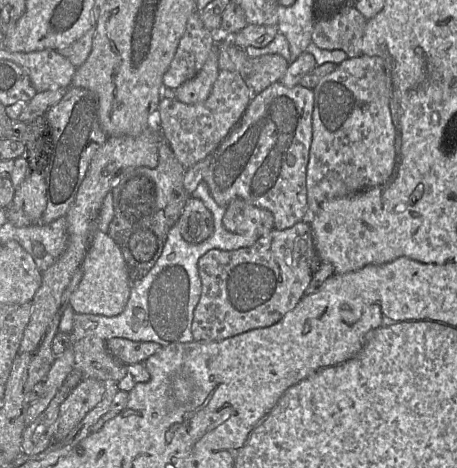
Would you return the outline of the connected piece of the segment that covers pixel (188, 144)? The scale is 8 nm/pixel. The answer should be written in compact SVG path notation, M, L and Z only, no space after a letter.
M220 70L208 98L200 103L183 104L175 98L161 98L157 109L155 131L167 141L180 164L188 169L211 155L237 125L253 98L245 79L238 73Z

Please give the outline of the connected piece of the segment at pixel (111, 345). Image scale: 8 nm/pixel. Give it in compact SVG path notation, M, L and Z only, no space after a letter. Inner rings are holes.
M112 338L106 341L106 348L110 354L125 365L143 363L161 347L155 342L137 342L123 338Z

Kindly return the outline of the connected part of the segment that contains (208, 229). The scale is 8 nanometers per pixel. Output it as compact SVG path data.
M189 197L177 220L177 226L186 242L198 244L212 235L213 216L201 200Z

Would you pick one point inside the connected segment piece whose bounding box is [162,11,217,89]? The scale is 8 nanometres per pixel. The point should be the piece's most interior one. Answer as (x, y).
(196, 43)

